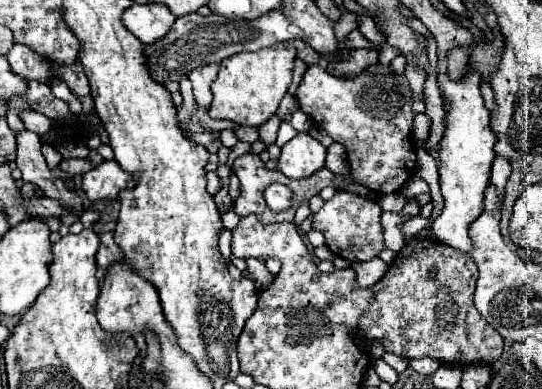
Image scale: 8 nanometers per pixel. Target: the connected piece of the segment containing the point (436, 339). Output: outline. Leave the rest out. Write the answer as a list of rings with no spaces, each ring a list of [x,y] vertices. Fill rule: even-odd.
[[[416,238],[412,244],[404,246],[398,252],[386,276],[372,286],[372,302],[358,322],[360,336],[372,342],[380,340],[386,352],[392,352],[408,360],[432,356],[442,362],[458,366],[468,366],[474,362],[494,364],[502,354],[504,338],[484,320],[484,316],[480,316],[480,312],[474,306],[472,296],[476,280],[478,280],[478,270],[470,256],[456,252],[454,248],[444,246],[438,240]]]

